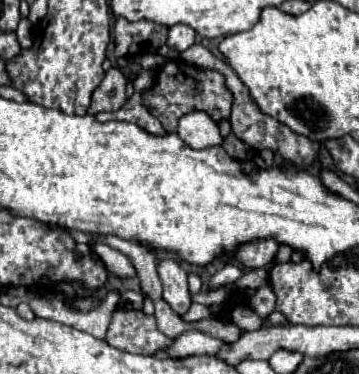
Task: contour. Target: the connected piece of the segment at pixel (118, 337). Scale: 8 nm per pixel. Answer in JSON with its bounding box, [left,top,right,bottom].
[106,306,174,356]

